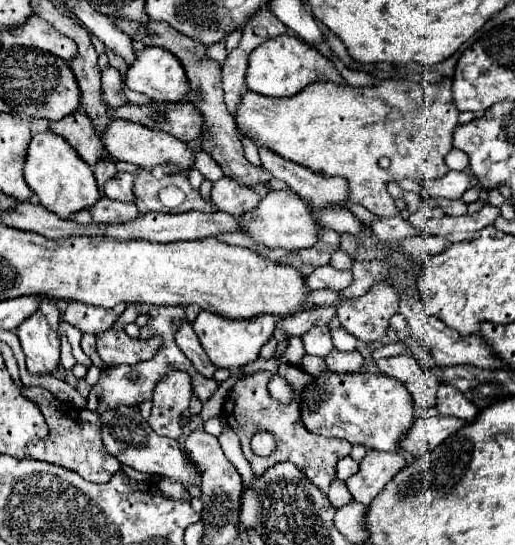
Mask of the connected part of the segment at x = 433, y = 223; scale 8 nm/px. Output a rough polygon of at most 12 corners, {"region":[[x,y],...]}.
{"region":[[423,204],[411,214],[419,234],[473,238],[493,224],[499,208],[483,206],[473,216],[451,218]]}

